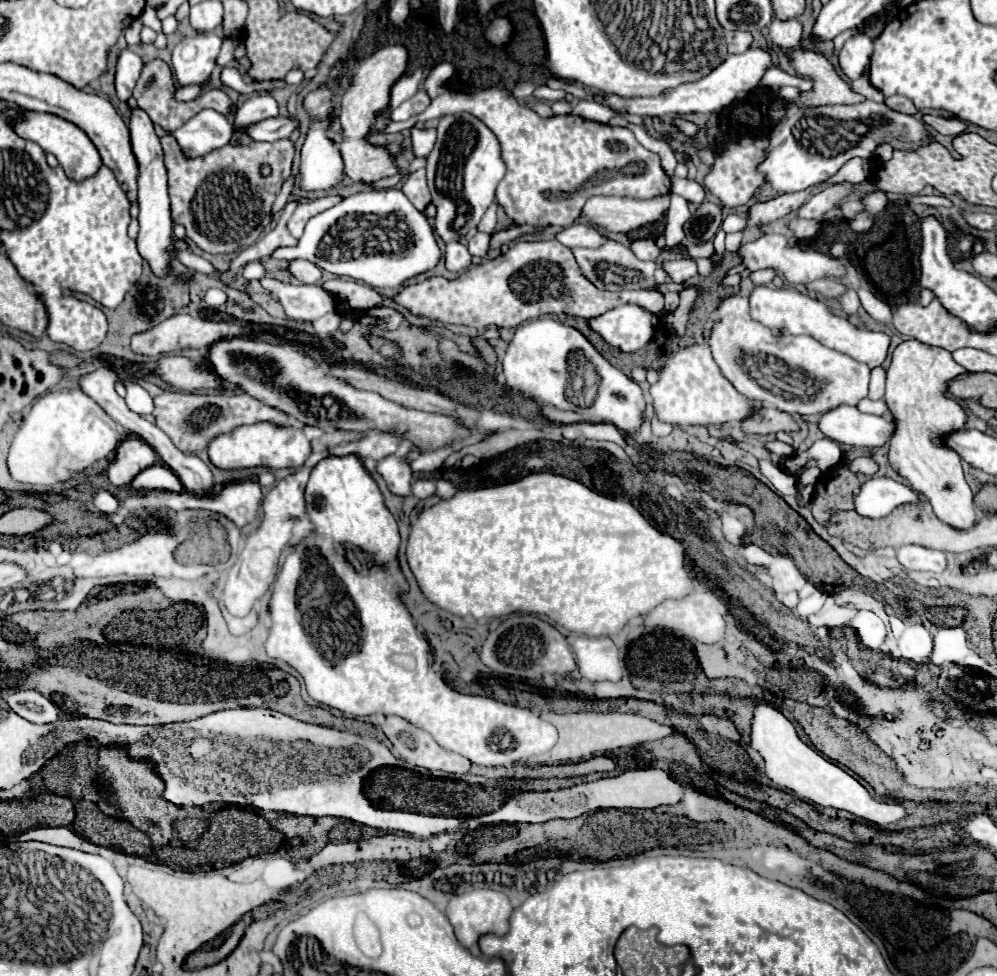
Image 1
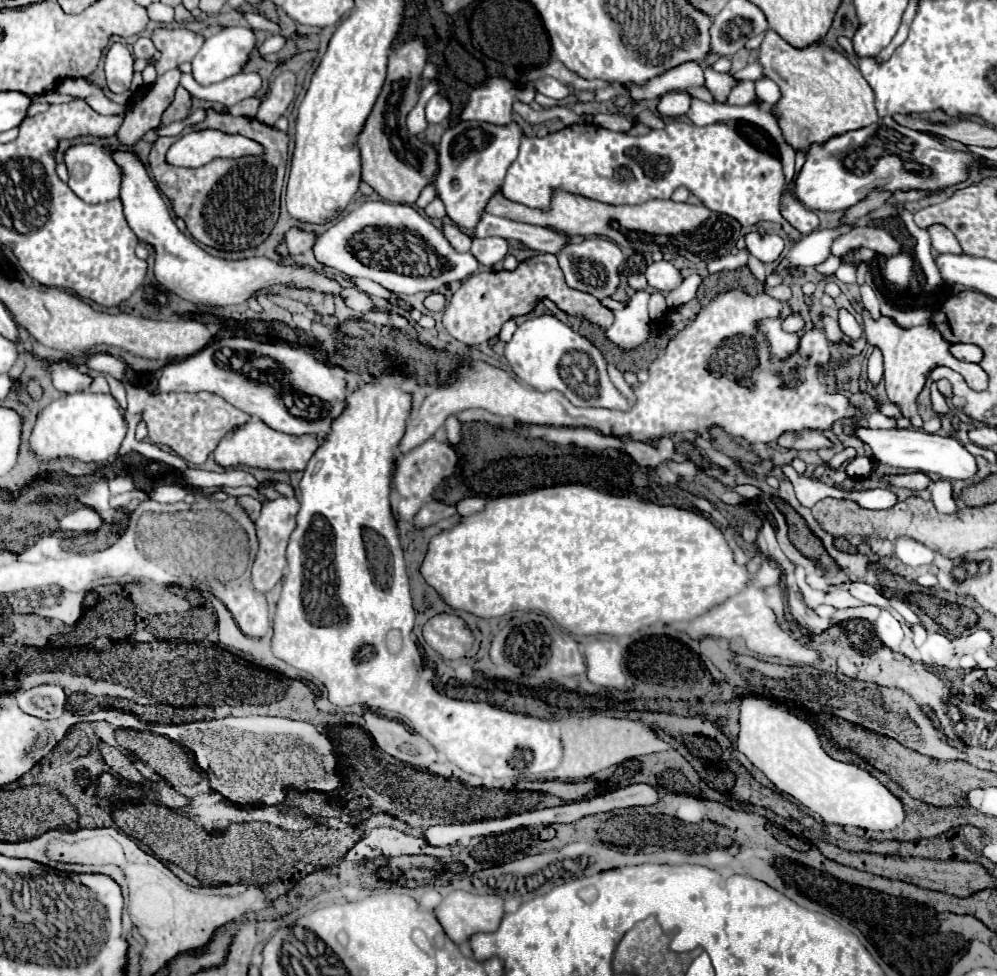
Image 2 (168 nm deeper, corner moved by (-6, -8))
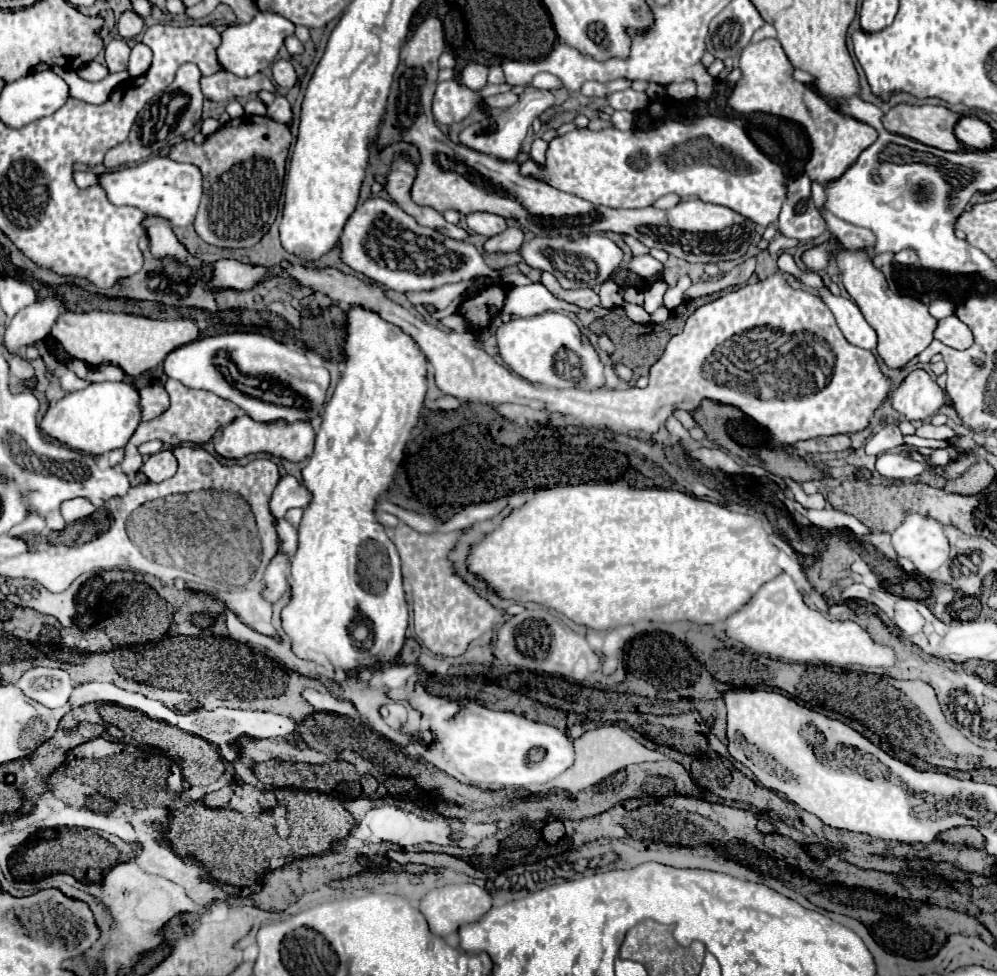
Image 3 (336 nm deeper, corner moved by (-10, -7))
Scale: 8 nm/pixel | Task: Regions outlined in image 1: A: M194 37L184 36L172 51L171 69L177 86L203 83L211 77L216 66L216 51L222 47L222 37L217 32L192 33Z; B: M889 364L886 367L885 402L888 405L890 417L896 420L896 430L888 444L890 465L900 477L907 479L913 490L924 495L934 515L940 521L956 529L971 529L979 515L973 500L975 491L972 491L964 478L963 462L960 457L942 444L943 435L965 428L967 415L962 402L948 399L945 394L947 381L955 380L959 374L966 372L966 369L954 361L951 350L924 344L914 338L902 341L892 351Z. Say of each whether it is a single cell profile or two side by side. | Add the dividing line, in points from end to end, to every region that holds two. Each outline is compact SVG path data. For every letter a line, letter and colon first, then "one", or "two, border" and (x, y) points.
A: one
B: one

